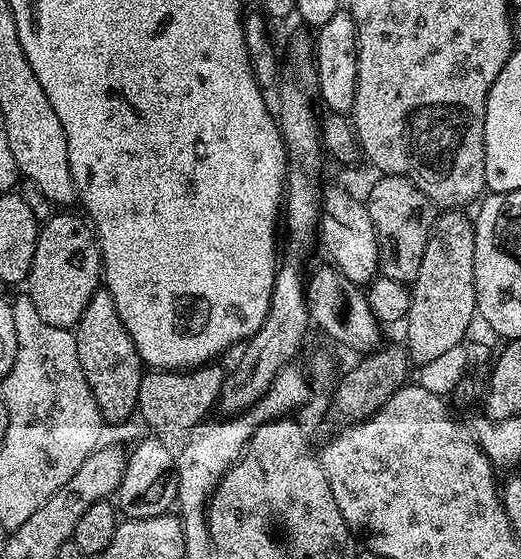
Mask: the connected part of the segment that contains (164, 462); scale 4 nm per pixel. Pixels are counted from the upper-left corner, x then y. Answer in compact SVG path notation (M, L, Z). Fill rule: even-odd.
M154 434L147 435L147 440L142 440L134 449L129 449L126 457L126 469L124 478L120 482L116 493L116 507L125 519L143 520L144 518L156 518L165 516L175 507L178 498L178 465L175 453L170 452L166 444L161 444L159 437Z

